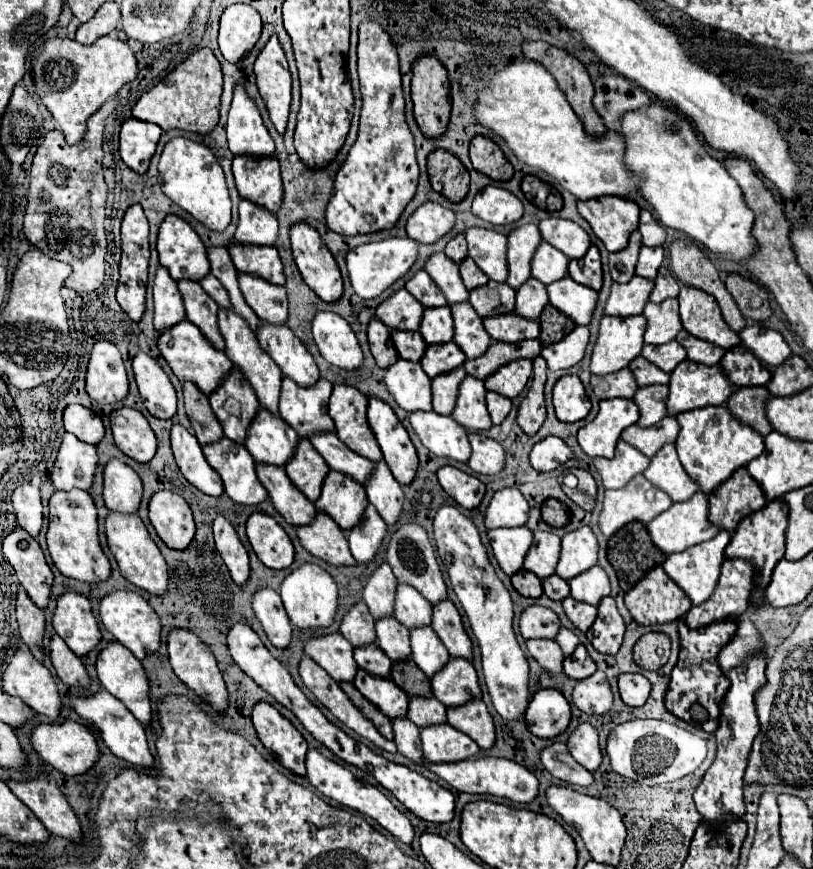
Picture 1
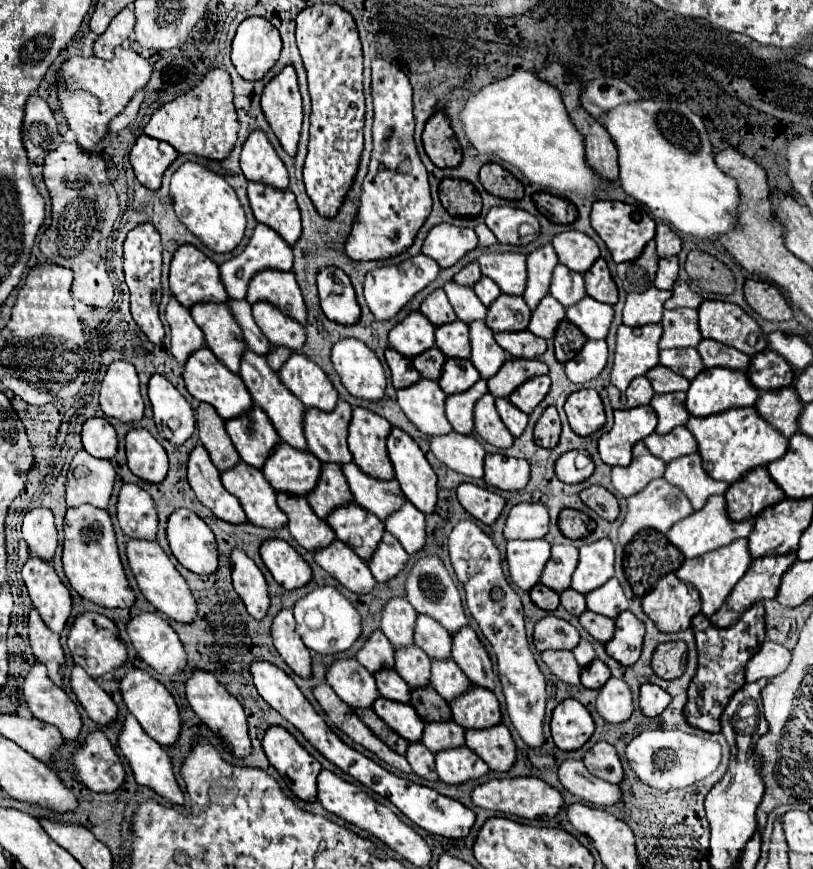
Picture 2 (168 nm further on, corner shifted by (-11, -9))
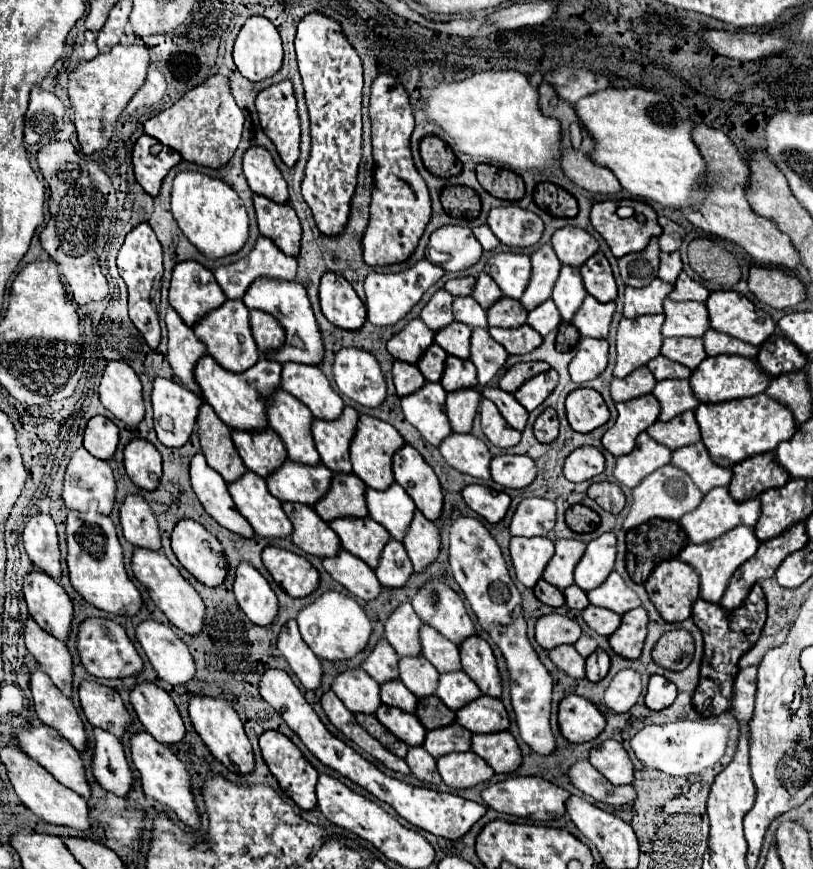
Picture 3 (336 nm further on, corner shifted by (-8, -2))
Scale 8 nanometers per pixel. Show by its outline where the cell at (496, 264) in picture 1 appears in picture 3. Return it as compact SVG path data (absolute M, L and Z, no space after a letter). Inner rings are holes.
M495 253L485 263L483 271L491 275L503 295L521 299L531 277L531 261L523 253Z

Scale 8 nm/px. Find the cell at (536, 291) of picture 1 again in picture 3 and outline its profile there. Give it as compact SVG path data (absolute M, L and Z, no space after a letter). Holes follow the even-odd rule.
M553 299L543 301L539 307L535 307L533 311L529 311L527 323L539 333L539 335L549 335L553 329L557 329L557 325L561 323L561 315L557 311L557 305Z

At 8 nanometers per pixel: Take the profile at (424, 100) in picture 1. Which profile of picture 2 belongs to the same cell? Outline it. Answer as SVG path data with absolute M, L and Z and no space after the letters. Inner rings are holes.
M440 112L430 118L422 134L424 150L428 158L440 168L456 168L462 162L460 144L454 138L448 118Z

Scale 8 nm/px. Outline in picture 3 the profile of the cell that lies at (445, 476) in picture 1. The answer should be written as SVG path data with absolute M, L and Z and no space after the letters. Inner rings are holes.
M467 485L461 491L461 495L463 495L465 503L475 513L485 517L489 523L501 521L509 509L509 503L511 503L511 497L507 493L489 489L485 485Z

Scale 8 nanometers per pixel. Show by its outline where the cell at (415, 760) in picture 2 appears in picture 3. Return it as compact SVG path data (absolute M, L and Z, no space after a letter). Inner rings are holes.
M409 747L405 761L417 779L425 783L435 783L435 785L441 783L441 775L437 773L435 759L423 747Z

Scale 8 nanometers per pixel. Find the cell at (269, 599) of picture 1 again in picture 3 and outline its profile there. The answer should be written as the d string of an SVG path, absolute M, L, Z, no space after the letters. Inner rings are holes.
M295 619L283 625L277 647L305 689L317 689L321 685L321 661L309 651L309 647L305 647L305 643L301 643Z

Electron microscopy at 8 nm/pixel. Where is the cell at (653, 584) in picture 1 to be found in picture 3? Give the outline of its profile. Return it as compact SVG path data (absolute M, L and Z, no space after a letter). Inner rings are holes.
M669 559L659 563L645 589L667 623L685 621L691 617L691 607L699 599L699 577L697 573L679 559Z

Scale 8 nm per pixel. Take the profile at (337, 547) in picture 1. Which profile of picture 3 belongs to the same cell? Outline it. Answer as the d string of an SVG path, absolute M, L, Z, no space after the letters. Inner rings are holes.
M339 549L335 557L325 557L323 567L337 583L341 583L355 597L371 601L381 591L381 583L377 583L373 569L355 555L351 555L347 549Z

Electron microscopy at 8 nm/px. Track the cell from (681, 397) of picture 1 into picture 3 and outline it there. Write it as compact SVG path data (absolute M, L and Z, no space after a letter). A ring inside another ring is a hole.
M721 355L721 357L703 359L701 365L689 377L689 383L695 397L701 403L721 403L721 401L753 397L763 393L765 387L769 385L769 377L765 377L765 371L761 371L757 363L751 359L743 359L737 355Z

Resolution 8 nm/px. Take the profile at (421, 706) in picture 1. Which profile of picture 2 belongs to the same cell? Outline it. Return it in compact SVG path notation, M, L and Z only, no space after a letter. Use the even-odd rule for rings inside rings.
M454 720L444 724L426 724L422 744L432 752L448 750L448 748L460 748L464 746L464 728L458 726Z

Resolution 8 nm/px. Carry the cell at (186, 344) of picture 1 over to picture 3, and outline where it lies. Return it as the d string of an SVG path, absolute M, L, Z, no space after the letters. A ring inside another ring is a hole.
M203 355L195 365L195 381L201 389L201 397L209 403L215 413L231 427L231 429L263 429L267 427L265 419L265 401L279 387L281 363L259 359L249 371L241 375L233 375L225 371L211 355Z

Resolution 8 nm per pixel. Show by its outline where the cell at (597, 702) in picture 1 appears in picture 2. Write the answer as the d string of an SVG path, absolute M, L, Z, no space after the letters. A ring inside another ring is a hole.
M610 678L600 688L596 708L606 722L626 722L634 710L630 686L624 680Z

